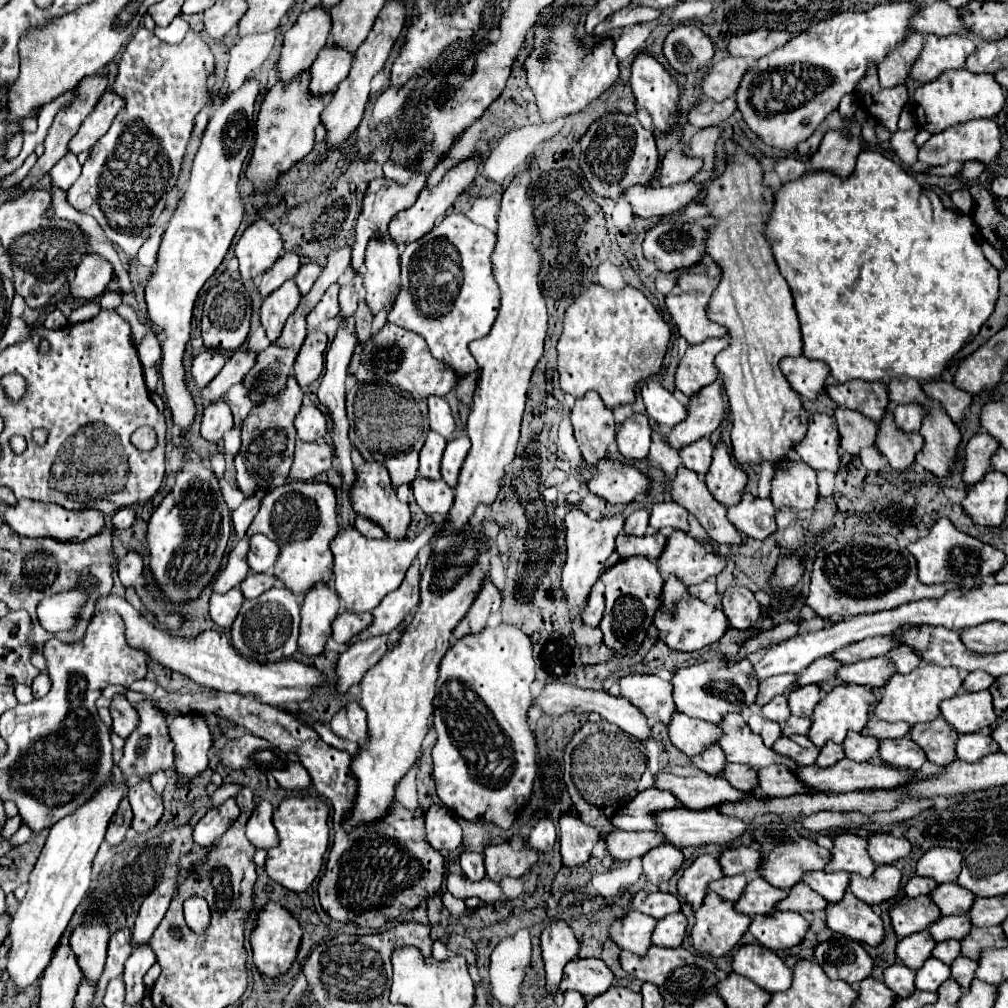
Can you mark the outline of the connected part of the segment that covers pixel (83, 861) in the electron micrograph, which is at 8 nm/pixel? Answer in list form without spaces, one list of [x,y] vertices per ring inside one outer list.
[[[116,770],[112,784],[100,788],[100,792],[80,806],[70,816],[58,820],[48,834],[48,840],[42,848],[42,854],[30,874],[30,888],[26,898],[20,902],[12,922],[10,922],[10,952],[6,976],[16,982],[18,988],[26,988],[38,980],[44,968],[50,964],[50,958],[64,934],[76,906],[84,900],[90,890],[90,870],[92,860],[104,840],[106,826],[114,816],[126,784],[122,774]]]

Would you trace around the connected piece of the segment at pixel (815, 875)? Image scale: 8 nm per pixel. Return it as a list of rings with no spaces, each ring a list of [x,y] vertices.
[[[808,872],[802,880],[820,896],[824,896],[830,904],[842,900],[850,886],[850,874],[846,872]]]

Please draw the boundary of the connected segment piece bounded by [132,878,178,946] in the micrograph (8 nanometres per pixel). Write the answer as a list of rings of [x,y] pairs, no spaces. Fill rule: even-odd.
[[[166,878],[162,880],[162,884],[158,884],[158,888],[154,888],[154,892],[142,902],[140,912],[136,916],[136,924],[132,930],[132,942],[134,946],[148,942],[152,932],[156,930],[156,926],[160,924],[160,920],[164,918],[174,894],[178,888],[178,880],[176,878]]]

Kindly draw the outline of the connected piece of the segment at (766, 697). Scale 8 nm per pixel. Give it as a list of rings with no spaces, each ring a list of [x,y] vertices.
[[[780,674],[780,676],[766,678],[764,682],[760,682],[760,692],[758,692],[756,704],[758,704],[758,706],[764,706],[764,704],[768,704],[774,696],[786,694],[786,690],[796,688],[794,680],[796,680],[796,674]]]

